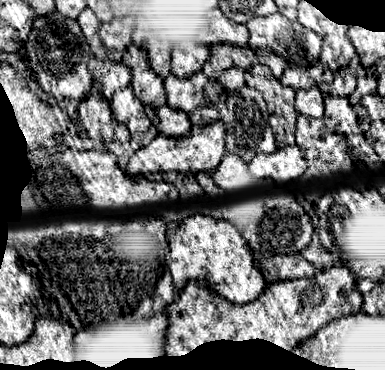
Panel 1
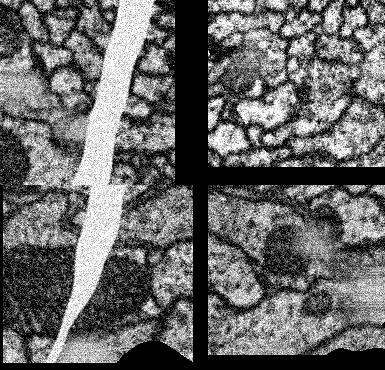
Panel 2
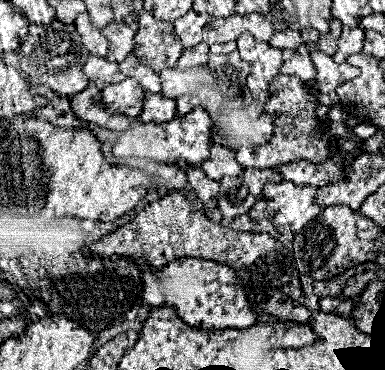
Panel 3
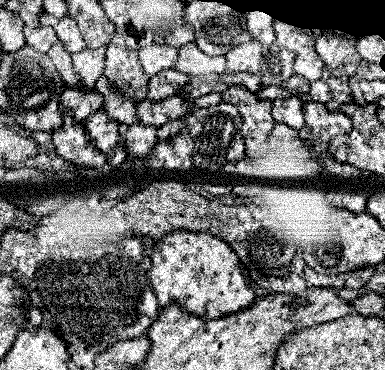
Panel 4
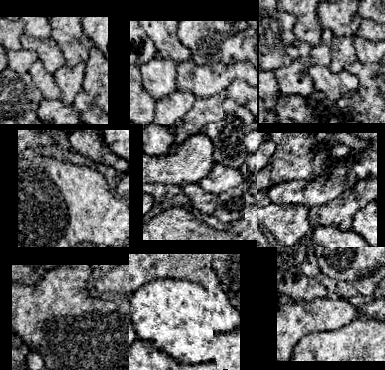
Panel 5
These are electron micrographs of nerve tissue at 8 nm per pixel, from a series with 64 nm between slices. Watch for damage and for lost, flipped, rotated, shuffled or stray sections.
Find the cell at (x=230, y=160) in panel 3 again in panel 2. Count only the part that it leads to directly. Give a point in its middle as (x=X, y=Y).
(x=227, y=140)

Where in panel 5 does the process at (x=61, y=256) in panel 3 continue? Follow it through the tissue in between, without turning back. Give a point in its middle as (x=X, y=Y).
(x=88, y=340)

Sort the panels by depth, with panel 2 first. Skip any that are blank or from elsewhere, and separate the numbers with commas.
2, 1, 4, 5, 3

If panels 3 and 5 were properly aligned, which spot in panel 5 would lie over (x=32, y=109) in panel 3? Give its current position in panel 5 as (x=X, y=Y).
(x=31, y=144)

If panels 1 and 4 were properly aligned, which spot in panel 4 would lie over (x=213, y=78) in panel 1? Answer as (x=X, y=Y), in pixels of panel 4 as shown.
(x=188, y=102)

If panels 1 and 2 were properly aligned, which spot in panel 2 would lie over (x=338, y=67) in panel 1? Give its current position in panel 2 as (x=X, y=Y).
(x=325, y=8)

